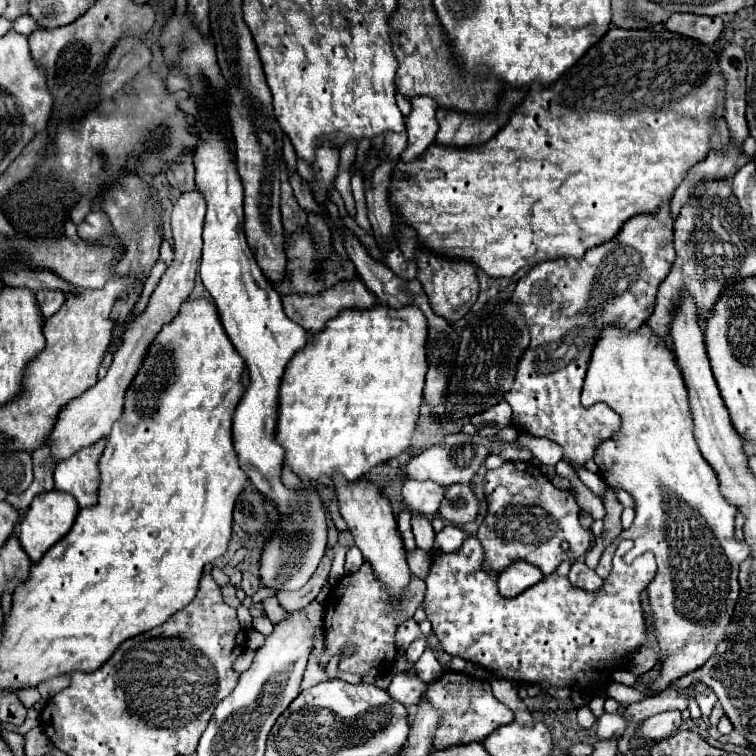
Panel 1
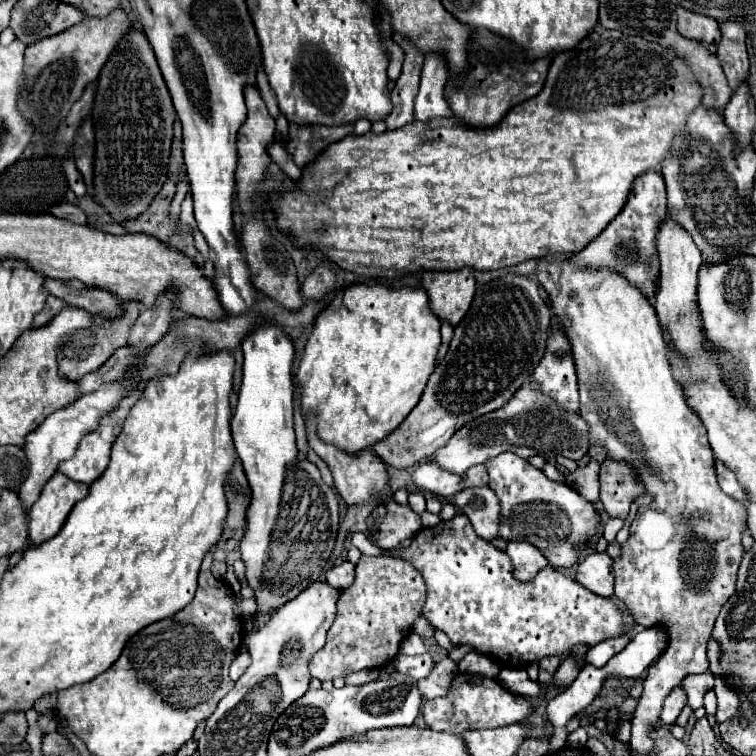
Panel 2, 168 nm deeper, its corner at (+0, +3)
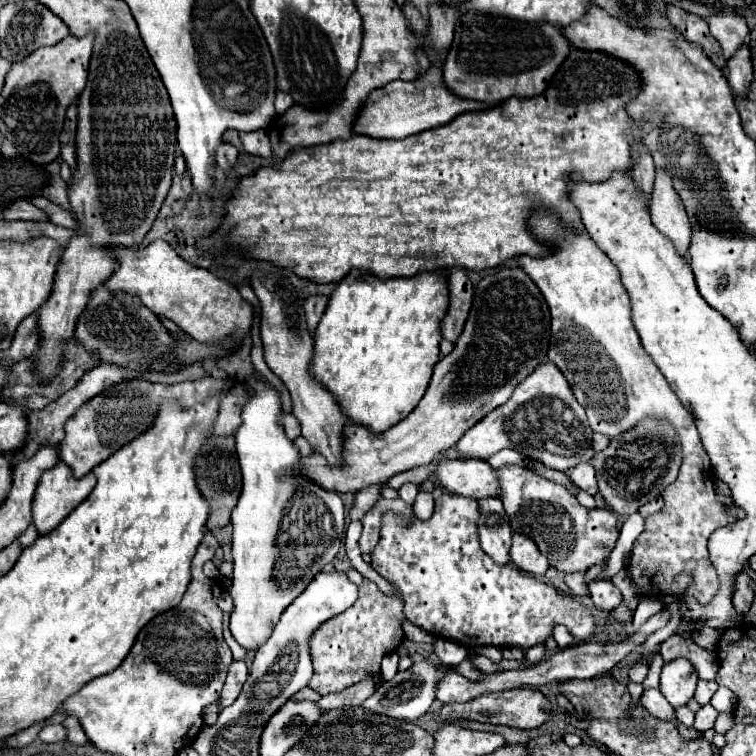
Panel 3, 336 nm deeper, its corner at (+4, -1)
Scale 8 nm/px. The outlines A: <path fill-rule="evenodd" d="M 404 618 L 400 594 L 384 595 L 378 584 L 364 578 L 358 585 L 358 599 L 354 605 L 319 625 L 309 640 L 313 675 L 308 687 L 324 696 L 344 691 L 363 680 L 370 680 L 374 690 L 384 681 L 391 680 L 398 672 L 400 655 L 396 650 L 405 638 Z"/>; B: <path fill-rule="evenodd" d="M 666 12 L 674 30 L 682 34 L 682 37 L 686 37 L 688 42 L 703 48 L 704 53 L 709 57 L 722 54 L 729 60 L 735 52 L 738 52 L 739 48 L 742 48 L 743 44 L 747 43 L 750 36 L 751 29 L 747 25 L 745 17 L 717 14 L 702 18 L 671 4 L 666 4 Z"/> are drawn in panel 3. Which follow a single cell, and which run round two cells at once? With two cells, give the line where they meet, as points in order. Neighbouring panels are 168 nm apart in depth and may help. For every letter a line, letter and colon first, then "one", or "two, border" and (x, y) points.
A: two, border (395, 651), (392, 650), (381, 660), (380, 672), (385, 680)
B: two, border (704, 18), (710, 34), (718, 42), (722, 53)

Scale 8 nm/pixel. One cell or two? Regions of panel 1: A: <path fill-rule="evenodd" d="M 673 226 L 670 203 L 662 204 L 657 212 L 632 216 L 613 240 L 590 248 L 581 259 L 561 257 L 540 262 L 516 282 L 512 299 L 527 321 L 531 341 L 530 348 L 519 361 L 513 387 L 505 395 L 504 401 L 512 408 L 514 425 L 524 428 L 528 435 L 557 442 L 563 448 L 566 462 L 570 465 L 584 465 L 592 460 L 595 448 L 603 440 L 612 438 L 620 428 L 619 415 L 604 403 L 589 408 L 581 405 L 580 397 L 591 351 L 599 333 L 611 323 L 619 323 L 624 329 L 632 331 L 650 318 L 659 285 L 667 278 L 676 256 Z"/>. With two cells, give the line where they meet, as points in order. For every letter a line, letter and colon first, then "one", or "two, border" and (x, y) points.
A: one

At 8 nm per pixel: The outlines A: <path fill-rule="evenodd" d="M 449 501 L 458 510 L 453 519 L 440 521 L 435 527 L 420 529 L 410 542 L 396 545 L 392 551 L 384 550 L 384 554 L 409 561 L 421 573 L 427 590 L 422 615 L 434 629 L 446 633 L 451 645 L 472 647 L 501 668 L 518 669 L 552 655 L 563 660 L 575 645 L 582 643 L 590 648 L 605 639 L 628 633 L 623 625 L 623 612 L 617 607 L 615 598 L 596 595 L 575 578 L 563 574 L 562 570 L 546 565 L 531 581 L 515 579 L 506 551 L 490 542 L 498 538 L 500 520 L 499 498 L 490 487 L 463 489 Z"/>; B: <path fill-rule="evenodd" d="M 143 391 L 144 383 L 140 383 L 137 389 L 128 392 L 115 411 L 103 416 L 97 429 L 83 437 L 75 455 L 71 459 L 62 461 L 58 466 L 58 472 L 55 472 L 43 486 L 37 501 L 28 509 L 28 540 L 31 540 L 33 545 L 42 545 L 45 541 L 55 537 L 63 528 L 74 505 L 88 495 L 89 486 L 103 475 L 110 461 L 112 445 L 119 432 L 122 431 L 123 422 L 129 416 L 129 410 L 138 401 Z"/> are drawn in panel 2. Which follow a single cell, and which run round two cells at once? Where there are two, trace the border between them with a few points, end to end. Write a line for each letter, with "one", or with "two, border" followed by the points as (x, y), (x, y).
A: two, border (458, 512), (460, 511), (468, 519), (474, 530), (481, 537), (490, 540)
B: two, border (58, 473), (65, 474), (73, 480), (88, 486)

